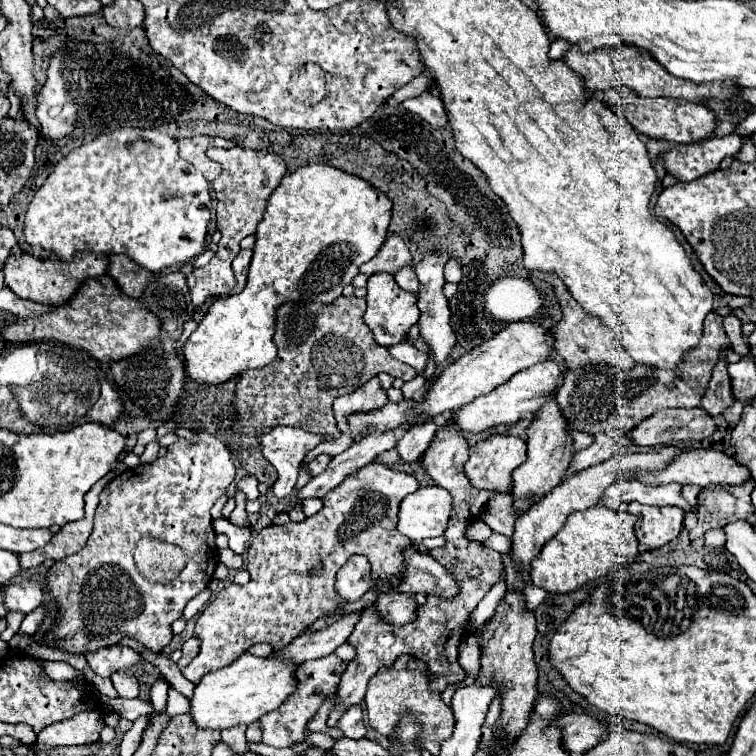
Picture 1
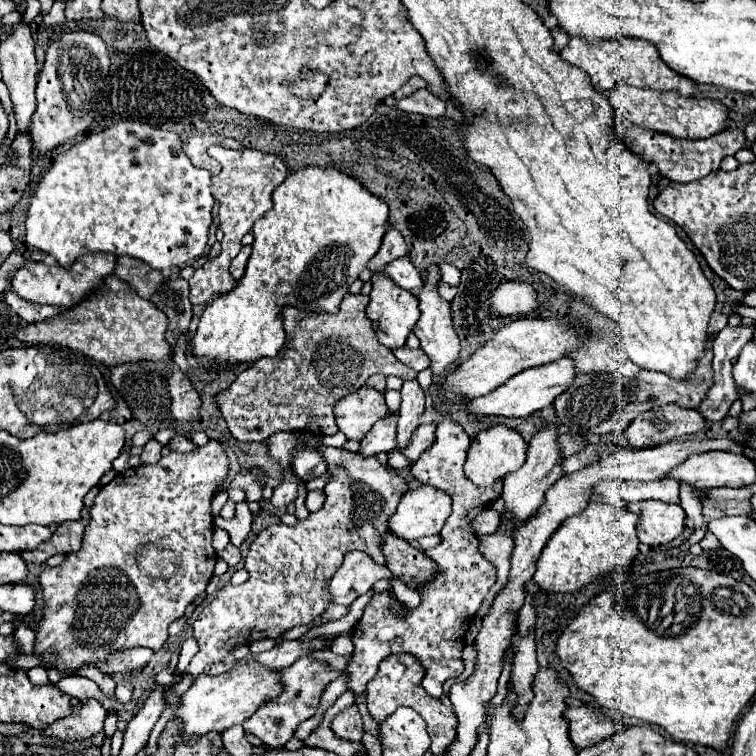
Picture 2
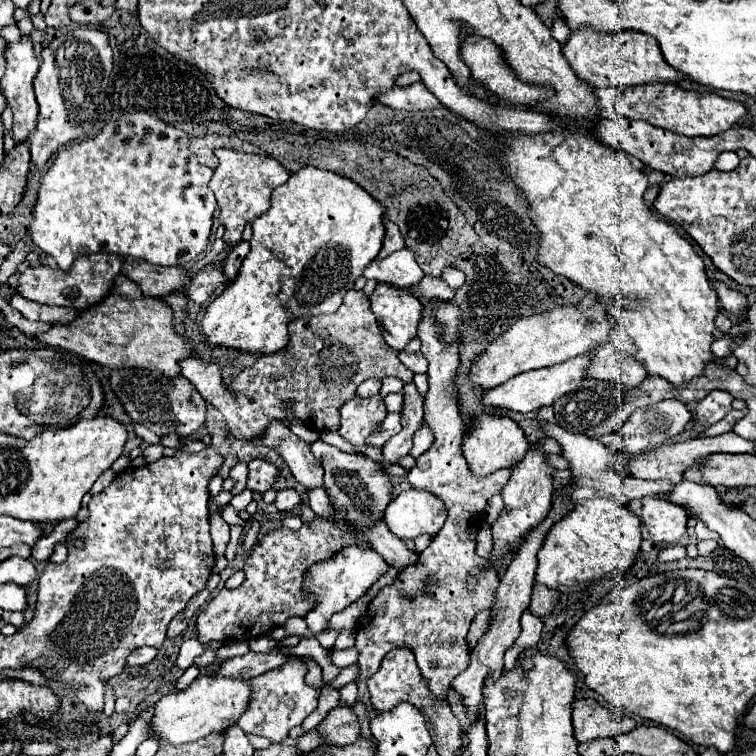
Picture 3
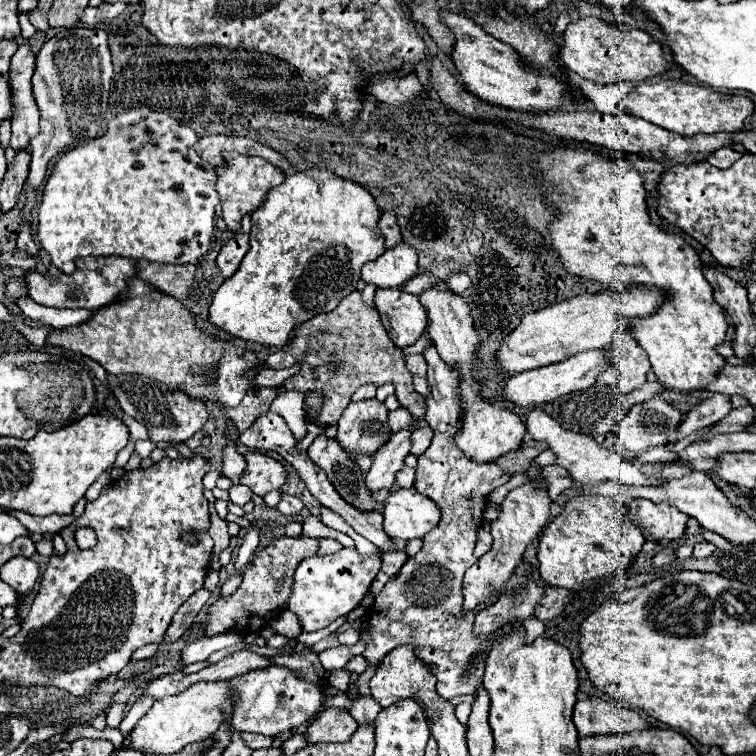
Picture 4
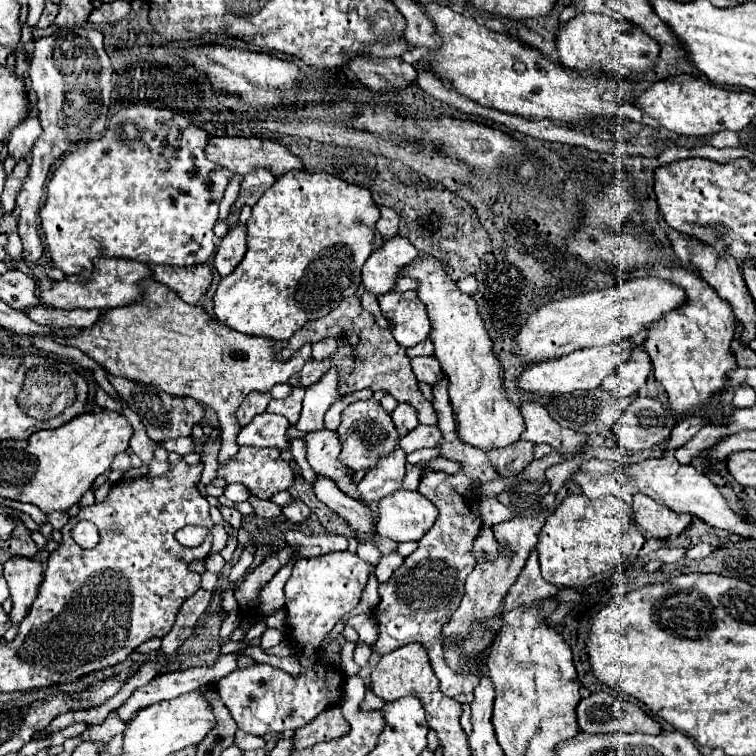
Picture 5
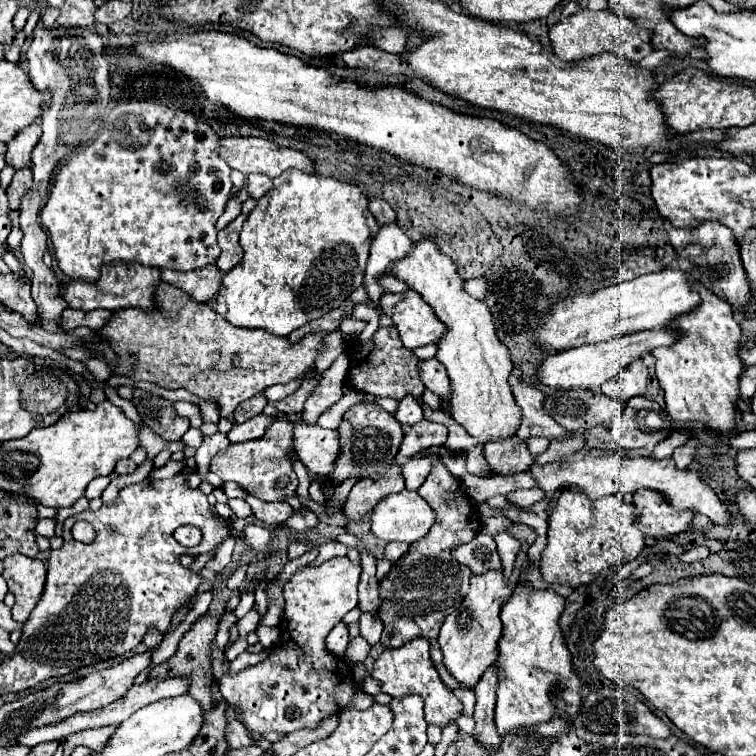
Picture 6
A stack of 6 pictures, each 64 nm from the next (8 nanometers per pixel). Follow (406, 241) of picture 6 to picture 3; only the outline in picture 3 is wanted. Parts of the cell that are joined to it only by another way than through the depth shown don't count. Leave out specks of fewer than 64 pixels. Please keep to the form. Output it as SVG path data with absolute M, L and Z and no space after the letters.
M402 248L398 252L392 252L384 260L376 260L364 268L364 278L372 278L380 284L390 284L396 288L410 288L420 278L424 272L416 264L414 252L410 248Z

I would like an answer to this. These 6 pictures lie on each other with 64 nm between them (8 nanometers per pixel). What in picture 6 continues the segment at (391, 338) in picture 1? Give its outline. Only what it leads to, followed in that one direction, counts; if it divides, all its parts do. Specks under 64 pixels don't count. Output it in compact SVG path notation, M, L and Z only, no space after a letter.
M414 290L384 294L380 306L382 312L394 320L404 346L410 350L426 344L438 344L446 332L446 326L434 316L432 308L428 308L422 296Z

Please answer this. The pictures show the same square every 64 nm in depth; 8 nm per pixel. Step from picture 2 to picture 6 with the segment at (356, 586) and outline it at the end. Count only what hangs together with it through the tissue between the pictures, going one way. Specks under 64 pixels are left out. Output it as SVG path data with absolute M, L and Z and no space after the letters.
M346 556L326 560L316 568L302 566L284 586L286 608L284 608L284 616L280 620L280 644L274 646L262 662L248 666L246 670L242 670L238 674L226 672L222 676L220 692L222 692L224 700L228 704L232 704L234 708L236 706L242 708L244 724L252 732L262 734L268 730L276 730L280 734L288 734L288 732L302 730L302 728L316 730L324 722L324 718L338 716L346 708L356 708L356 710L370 708L370 700L372 700L370 694L362 692L356 686L356 682L350 674L352 672L350 666L344 662L344 658L330 654L326 650L326 642L324 642L324 638L334 628L334 624L338 620L342 620L344 614L350 612L358 604L356 586L358 586L360 572L362 572L360 562L350 562Z

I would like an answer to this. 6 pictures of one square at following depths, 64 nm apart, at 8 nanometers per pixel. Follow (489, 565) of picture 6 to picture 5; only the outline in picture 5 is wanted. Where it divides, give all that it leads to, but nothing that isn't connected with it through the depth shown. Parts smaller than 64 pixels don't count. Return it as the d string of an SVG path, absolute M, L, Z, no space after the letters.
M488 526L480 528L480 534L472 544L472 556L476 558L476 562L490 562L498 558L498 544L492 534L492 528Z

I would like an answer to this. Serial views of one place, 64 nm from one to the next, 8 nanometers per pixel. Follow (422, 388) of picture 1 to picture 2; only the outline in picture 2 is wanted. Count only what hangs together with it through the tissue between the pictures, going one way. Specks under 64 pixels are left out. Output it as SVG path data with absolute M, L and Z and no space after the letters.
M408 380L402 386L402 406L398 420L398 436L396 436L396 452L402 452L410 444L412 432L420 426L420 416L424 412L424 392L420 390L416 380Z

